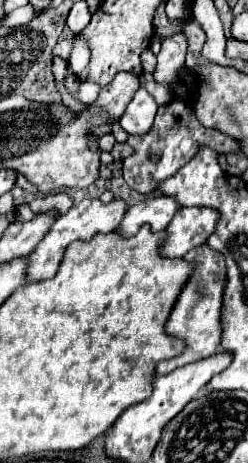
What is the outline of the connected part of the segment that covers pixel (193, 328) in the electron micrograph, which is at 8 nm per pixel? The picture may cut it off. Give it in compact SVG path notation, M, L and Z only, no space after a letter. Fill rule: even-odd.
M203 244L203 246L187 252L185 258L191 262L197 262L197 268L195 268L191 280L185 284L183 292L179 294L175 308L171 310L171 316L167 322L167 332L171 332L171 336L183 338L187 342L187 350L171 360L159 362L157 374L167 374L183 364L213 356L221 348L221 338L223 338L221 308L223 308L223 288L225 288L225 272L227 272L223 254L219 254L217 250Z

